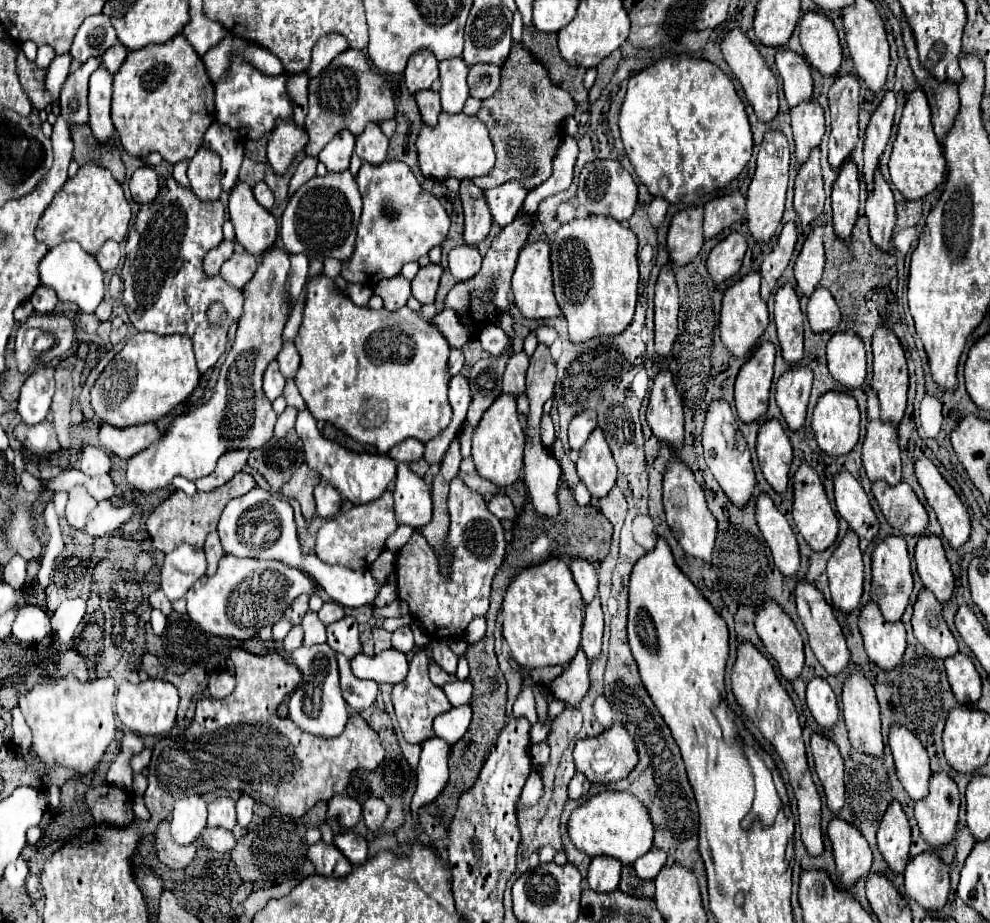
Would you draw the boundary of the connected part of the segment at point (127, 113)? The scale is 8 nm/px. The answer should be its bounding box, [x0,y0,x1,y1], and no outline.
[112,34,214,164]

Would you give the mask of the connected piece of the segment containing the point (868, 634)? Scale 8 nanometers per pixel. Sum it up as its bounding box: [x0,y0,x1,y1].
[858,602,906,670]

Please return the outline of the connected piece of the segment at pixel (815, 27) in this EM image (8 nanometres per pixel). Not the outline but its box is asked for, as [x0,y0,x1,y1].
[800,12,842,76]

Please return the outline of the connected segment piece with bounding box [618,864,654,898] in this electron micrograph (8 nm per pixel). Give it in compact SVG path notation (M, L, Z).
M630 864L622 868L622 880L620 880L618 888L632 896L654 898L654 880L640 880Z

